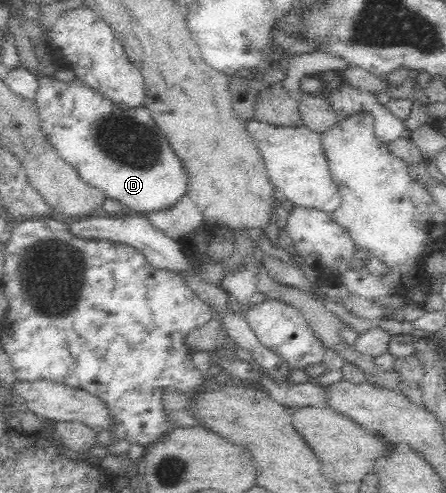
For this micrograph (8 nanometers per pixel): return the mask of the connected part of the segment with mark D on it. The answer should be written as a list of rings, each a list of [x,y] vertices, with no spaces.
[[[53,75],[37,76],[39,88],[34,100],[43,119],[43,129],[54,139],[54,146],[62,154],[62,158],[76,168],[84,182],[98,186],[106,192],[108,198],[119,201],[126,209],[140,211],[144,215],[174,210],[181,205],[183,197],[188,195],[190,189],[190,174],[156,125],[150,110],[143,105],[134,109],[112,105],[75,78],[63,80],[56,79]]]

